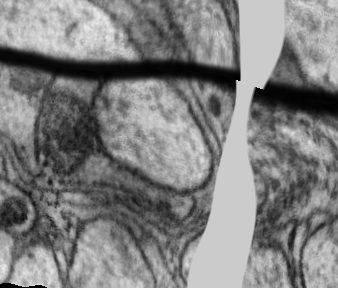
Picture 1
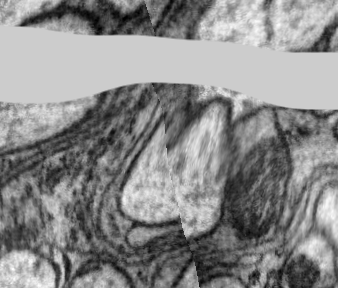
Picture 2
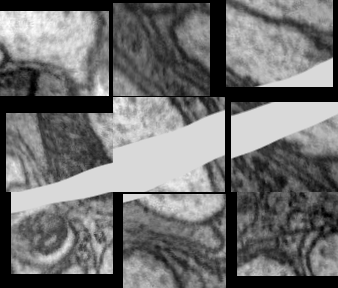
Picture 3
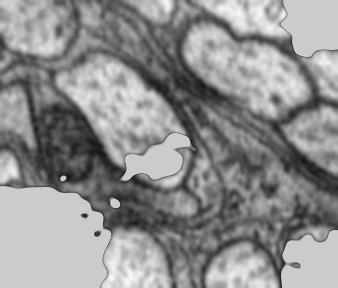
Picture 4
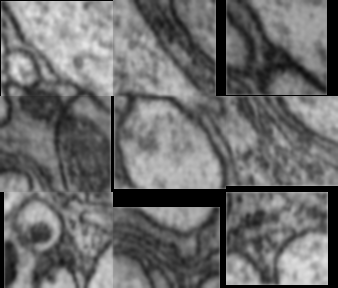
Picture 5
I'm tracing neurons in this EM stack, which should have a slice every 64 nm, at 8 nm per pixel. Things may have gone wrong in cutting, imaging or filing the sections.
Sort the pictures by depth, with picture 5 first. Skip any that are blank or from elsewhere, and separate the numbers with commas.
5, 1, 2, 3, 4

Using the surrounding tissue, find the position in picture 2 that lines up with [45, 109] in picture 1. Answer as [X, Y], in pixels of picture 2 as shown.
[277, 158]

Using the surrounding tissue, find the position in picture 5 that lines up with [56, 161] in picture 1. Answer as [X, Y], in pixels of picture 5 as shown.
[77, 181]

